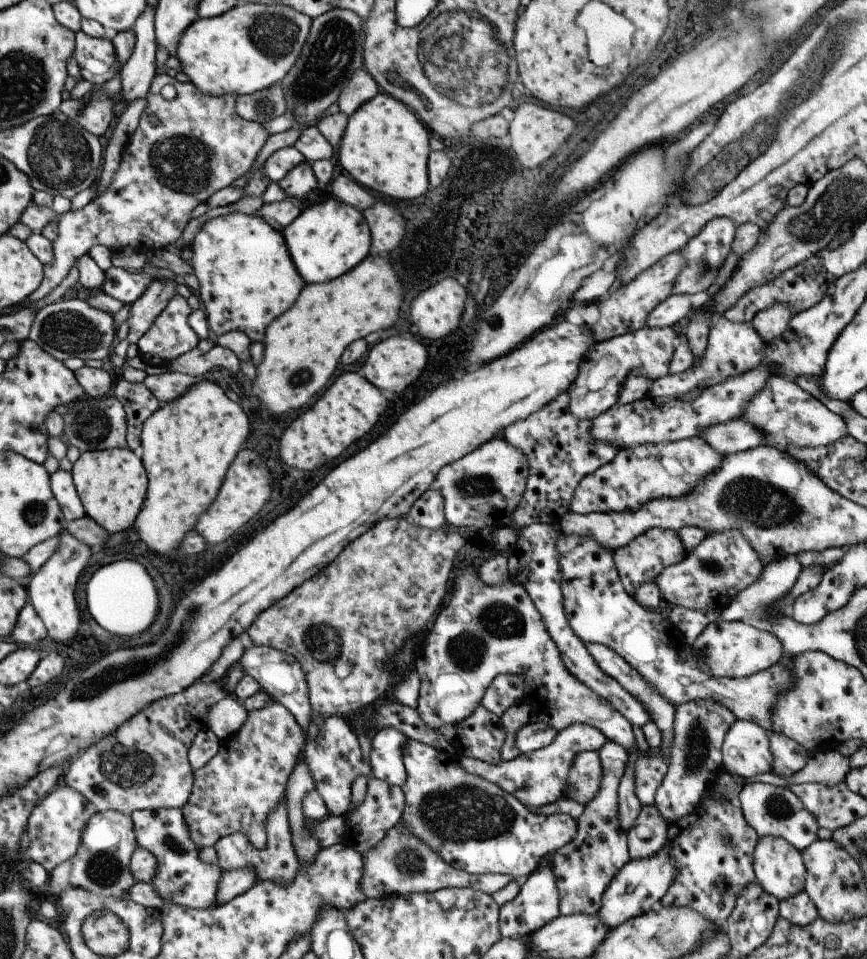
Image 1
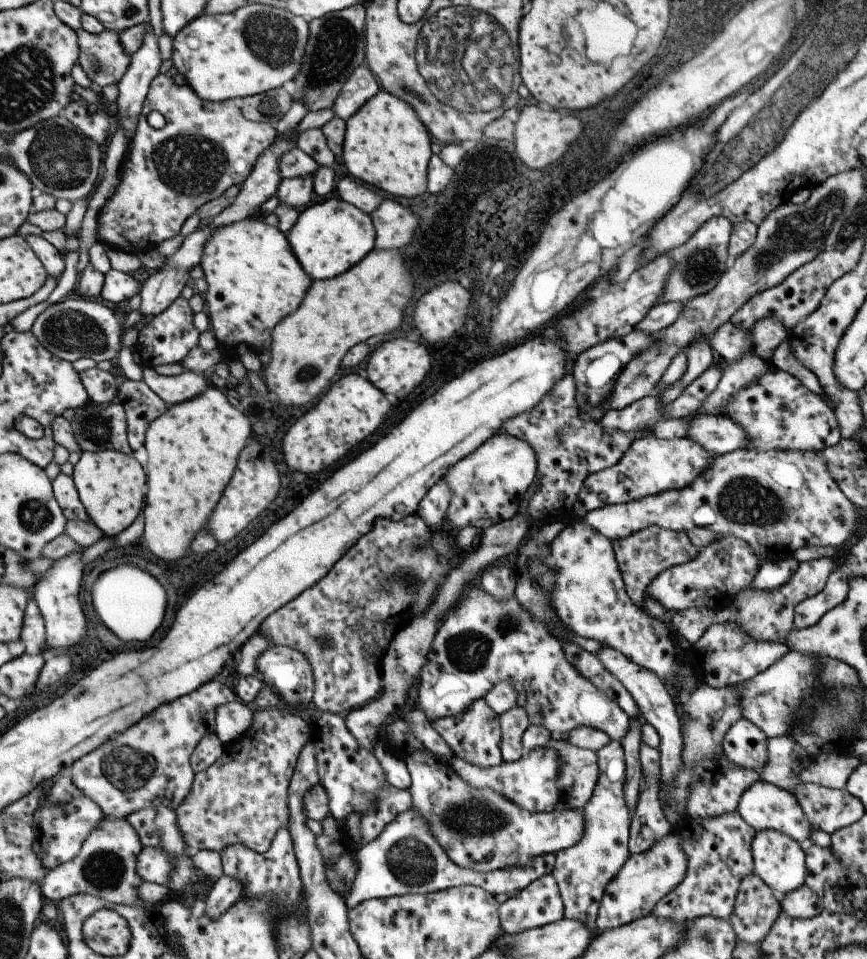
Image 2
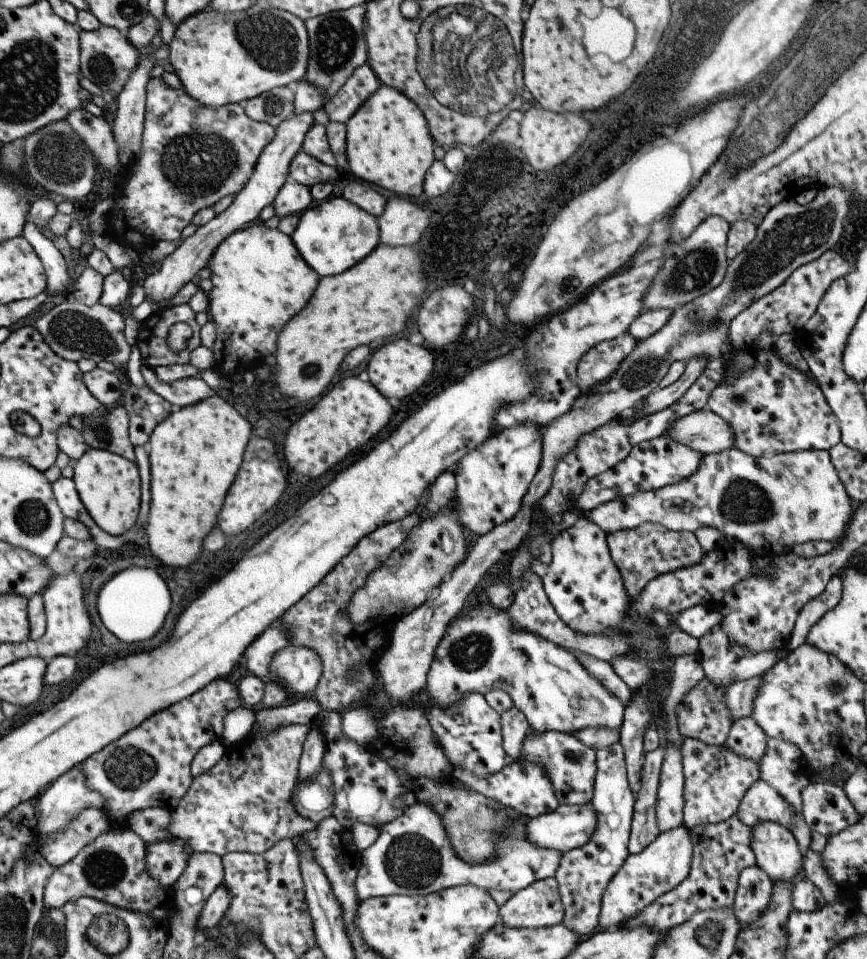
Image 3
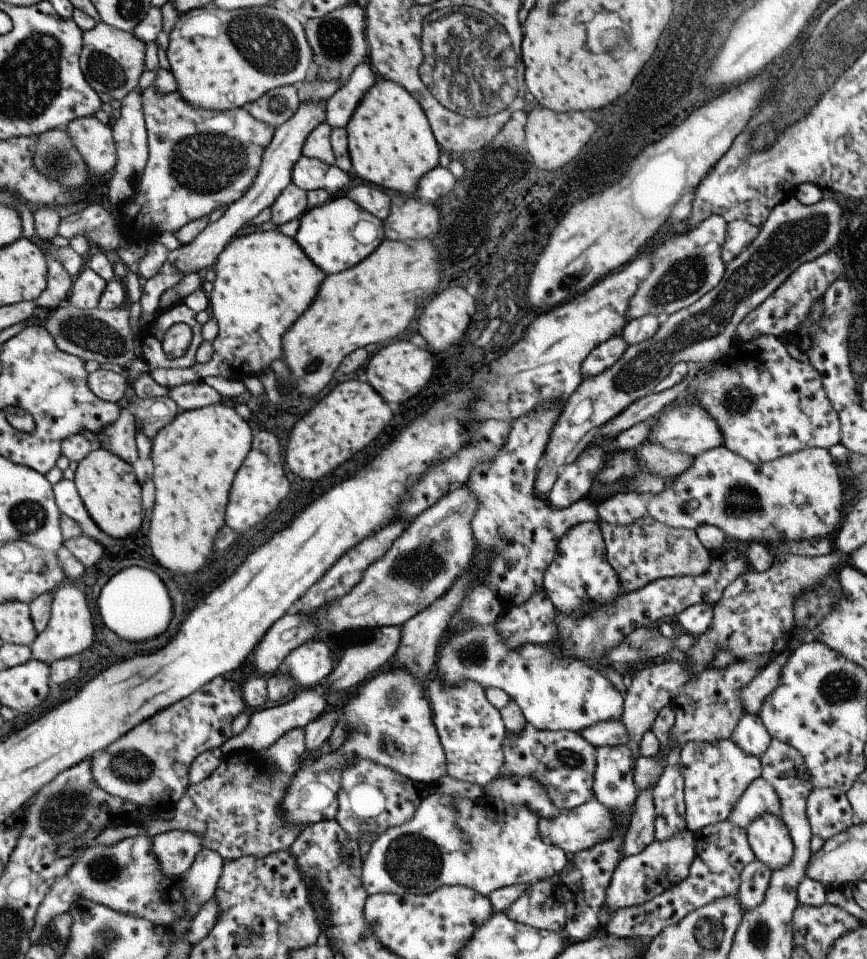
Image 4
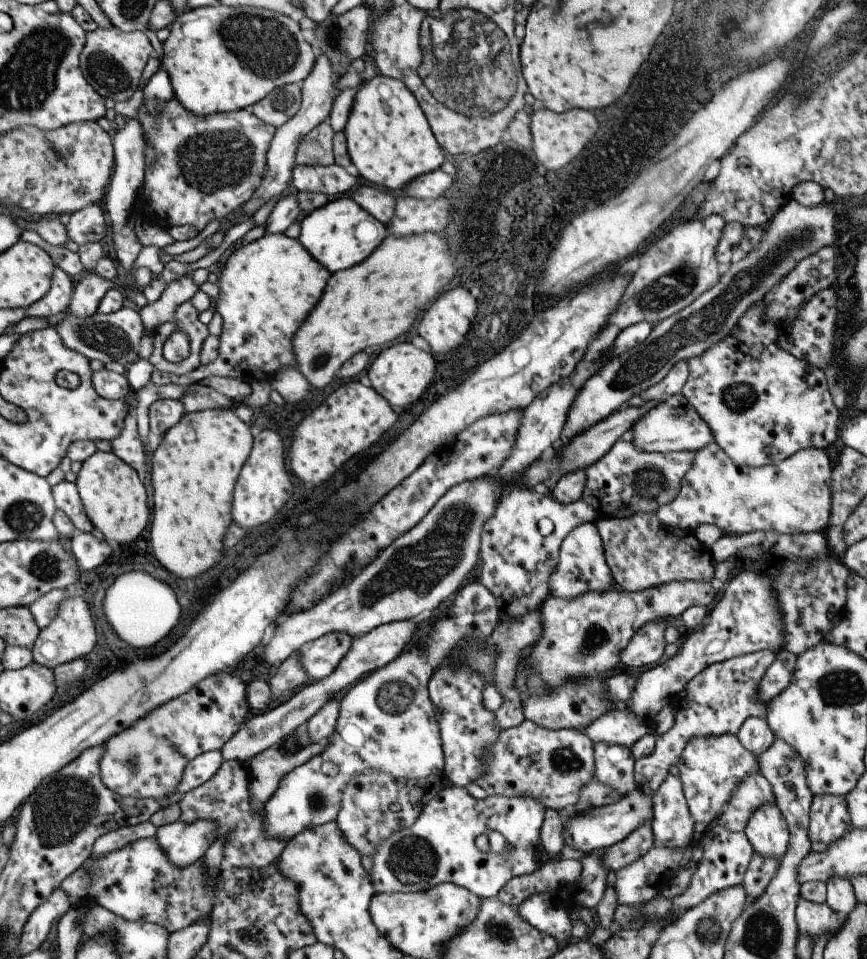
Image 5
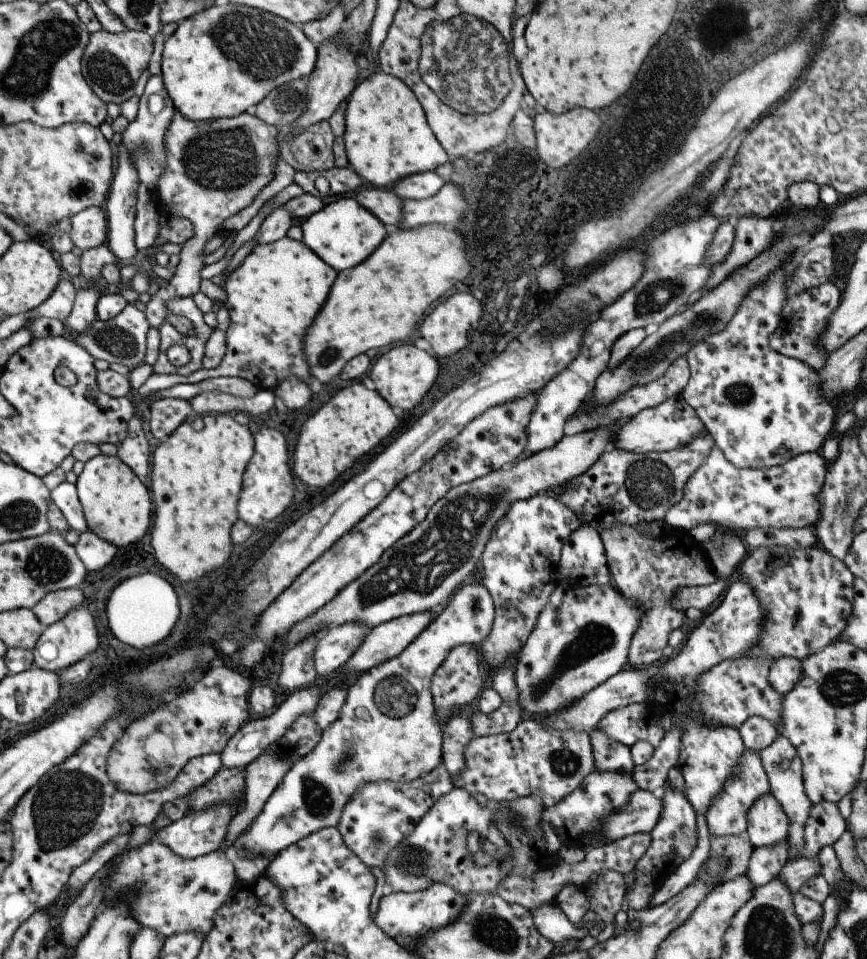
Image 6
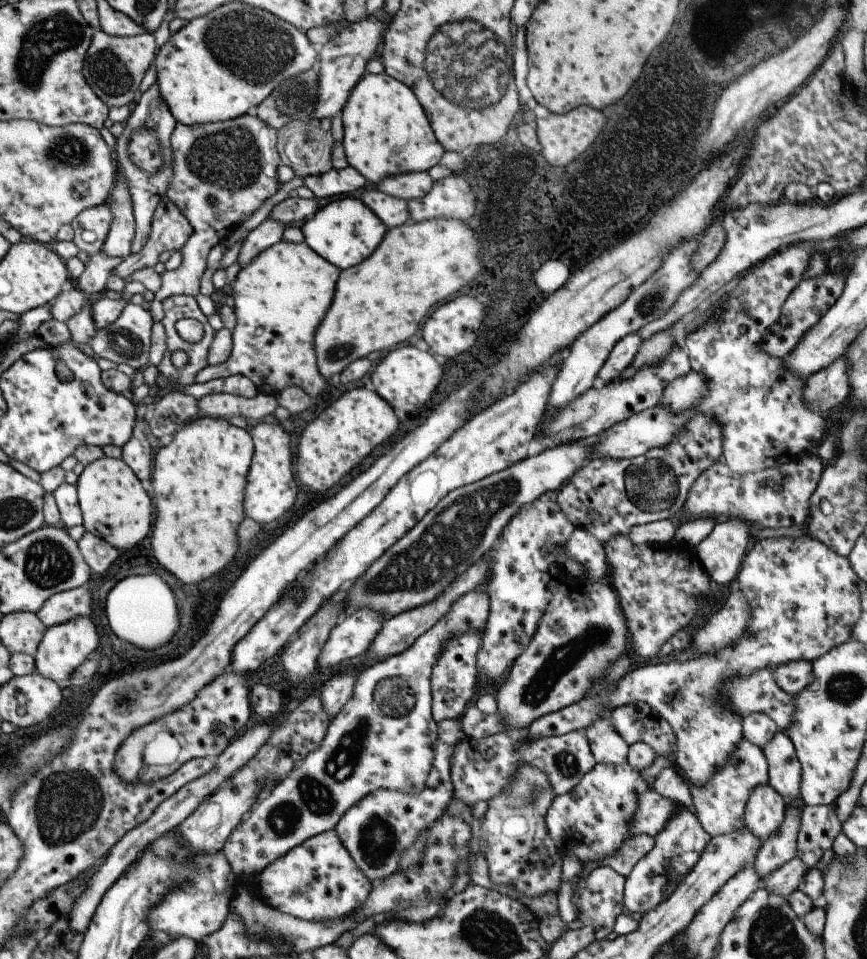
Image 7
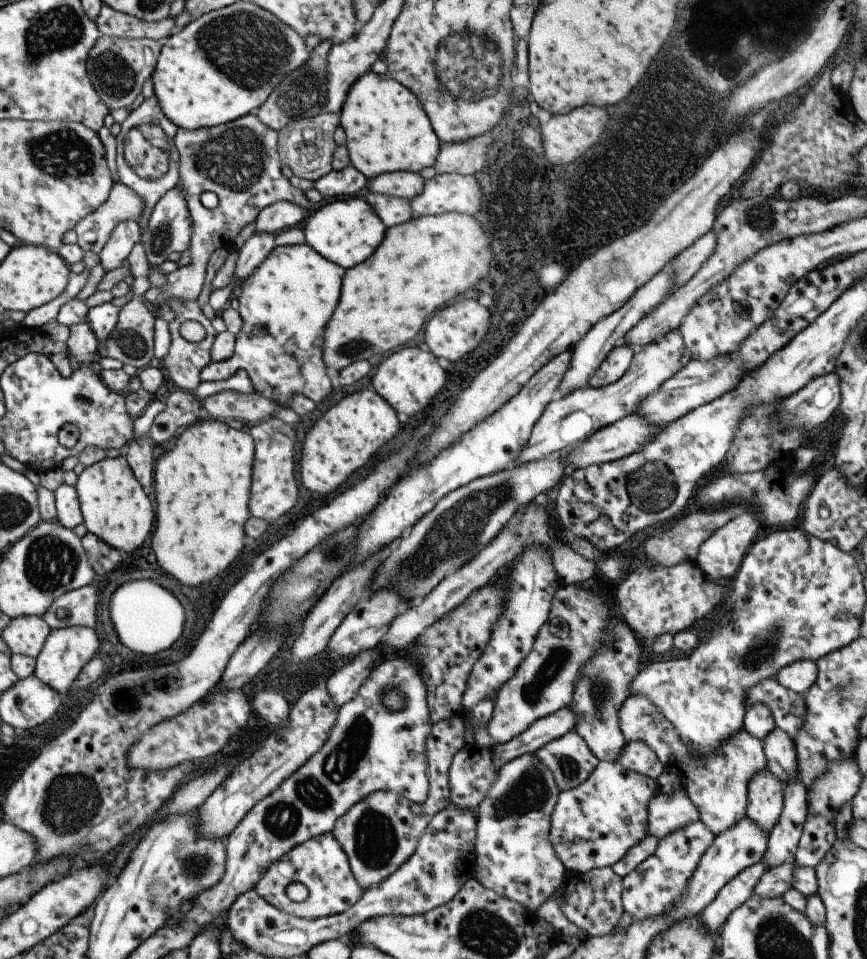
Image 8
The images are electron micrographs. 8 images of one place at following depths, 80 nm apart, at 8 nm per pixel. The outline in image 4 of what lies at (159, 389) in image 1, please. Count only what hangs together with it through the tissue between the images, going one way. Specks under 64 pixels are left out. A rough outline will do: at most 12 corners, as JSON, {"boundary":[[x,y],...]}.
{"boundary":[[203,380],[173,386],[165,397],[180,411],[221,403]]}

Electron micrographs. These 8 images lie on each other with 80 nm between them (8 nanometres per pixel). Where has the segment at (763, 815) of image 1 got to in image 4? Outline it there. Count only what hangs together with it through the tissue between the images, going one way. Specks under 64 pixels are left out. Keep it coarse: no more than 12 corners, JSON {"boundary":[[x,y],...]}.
{"boundary":[[760,777],[739,796],[733,826],[746,829],[755,818],[781,816],[775,790]]}

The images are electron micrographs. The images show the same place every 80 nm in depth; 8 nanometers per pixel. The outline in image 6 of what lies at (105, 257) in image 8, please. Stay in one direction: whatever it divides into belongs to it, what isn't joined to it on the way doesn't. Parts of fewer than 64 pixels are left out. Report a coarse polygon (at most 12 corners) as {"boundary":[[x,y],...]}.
{"boundary":[[118,139],[105,200],[107,249],[116,260],[137,254],[137,172]]}

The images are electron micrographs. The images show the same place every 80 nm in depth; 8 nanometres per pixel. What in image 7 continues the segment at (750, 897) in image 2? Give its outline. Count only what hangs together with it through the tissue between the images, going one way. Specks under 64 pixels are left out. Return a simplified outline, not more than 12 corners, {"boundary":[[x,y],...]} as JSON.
{"boundary":[[797,805],[784,807],[778,829],[751,865],[767,876],[795,857],[800,827]]}

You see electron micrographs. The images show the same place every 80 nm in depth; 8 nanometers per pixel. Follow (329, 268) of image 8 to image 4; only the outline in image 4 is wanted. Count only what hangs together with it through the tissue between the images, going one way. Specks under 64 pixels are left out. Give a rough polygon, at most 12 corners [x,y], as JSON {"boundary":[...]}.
{"boundary":[[277,229],[229,240],[213,355],[151,369],[172,388],[257,377],[325,276]]}

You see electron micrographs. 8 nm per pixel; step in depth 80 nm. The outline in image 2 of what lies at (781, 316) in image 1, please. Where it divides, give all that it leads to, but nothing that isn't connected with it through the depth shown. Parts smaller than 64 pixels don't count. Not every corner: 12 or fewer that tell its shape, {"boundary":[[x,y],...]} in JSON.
{"boundary":[[769,316],[751,328],[753,352],[765,362],[788,336],[787,328]]}

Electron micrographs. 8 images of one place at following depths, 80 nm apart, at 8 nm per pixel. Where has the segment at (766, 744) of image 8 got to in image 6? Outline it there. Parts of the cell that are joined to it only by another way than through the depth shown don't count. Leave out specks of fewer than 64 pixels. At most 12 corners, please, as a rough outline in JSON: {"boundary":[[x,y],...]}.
{"boundary":[[779,734],[758,755],[788,818],[788,860],[804,845],[811,802],[802,766]]}

